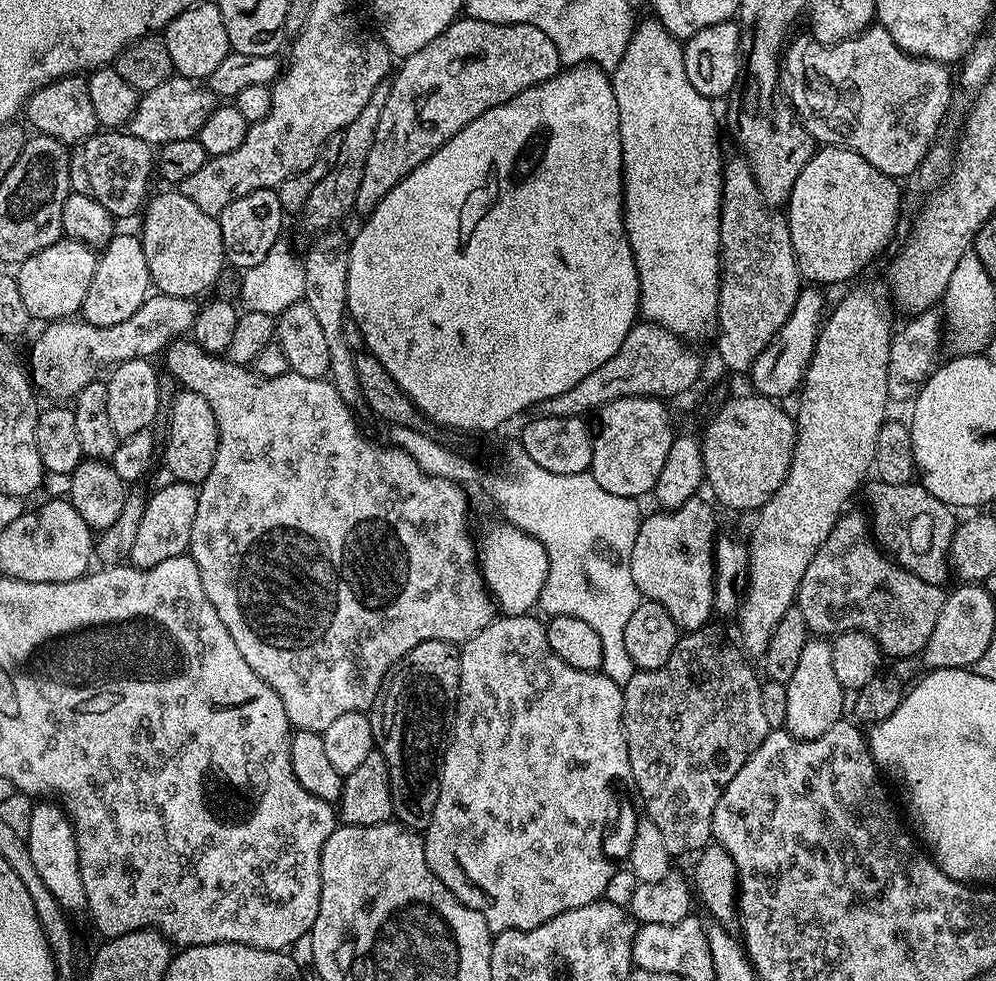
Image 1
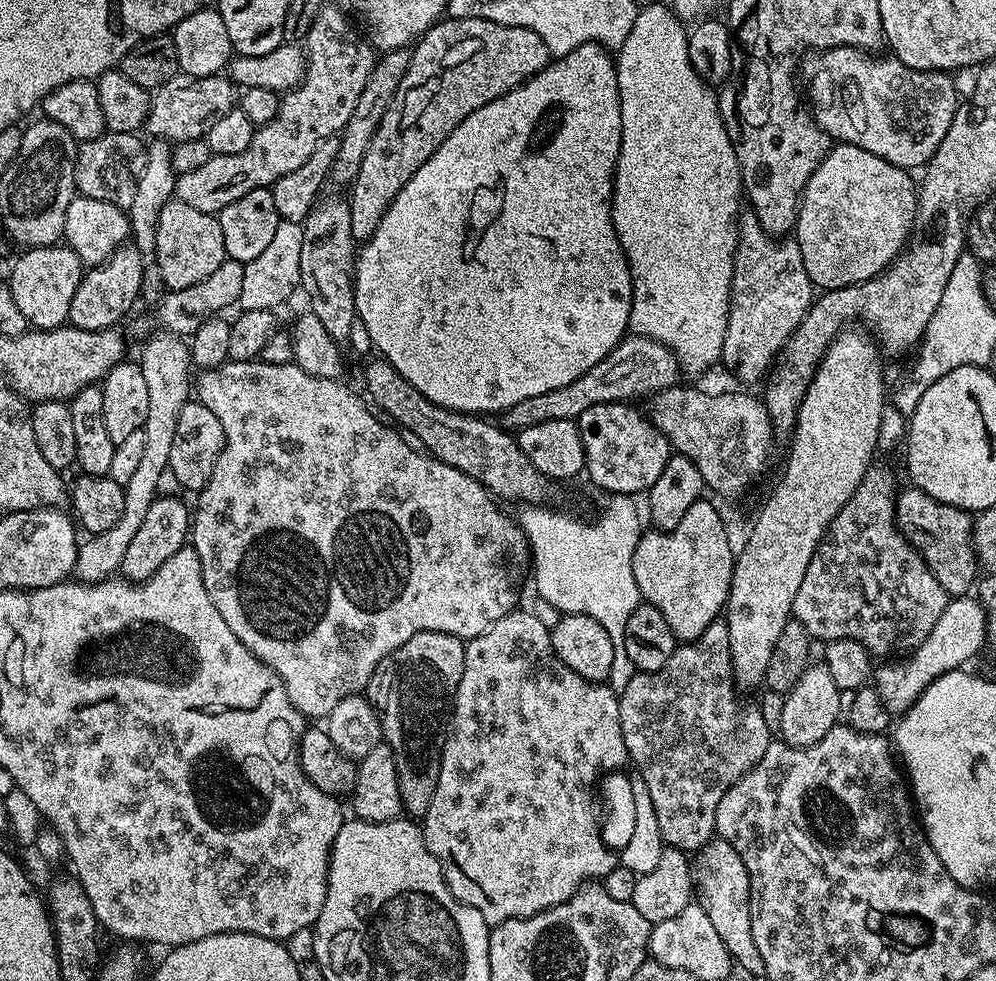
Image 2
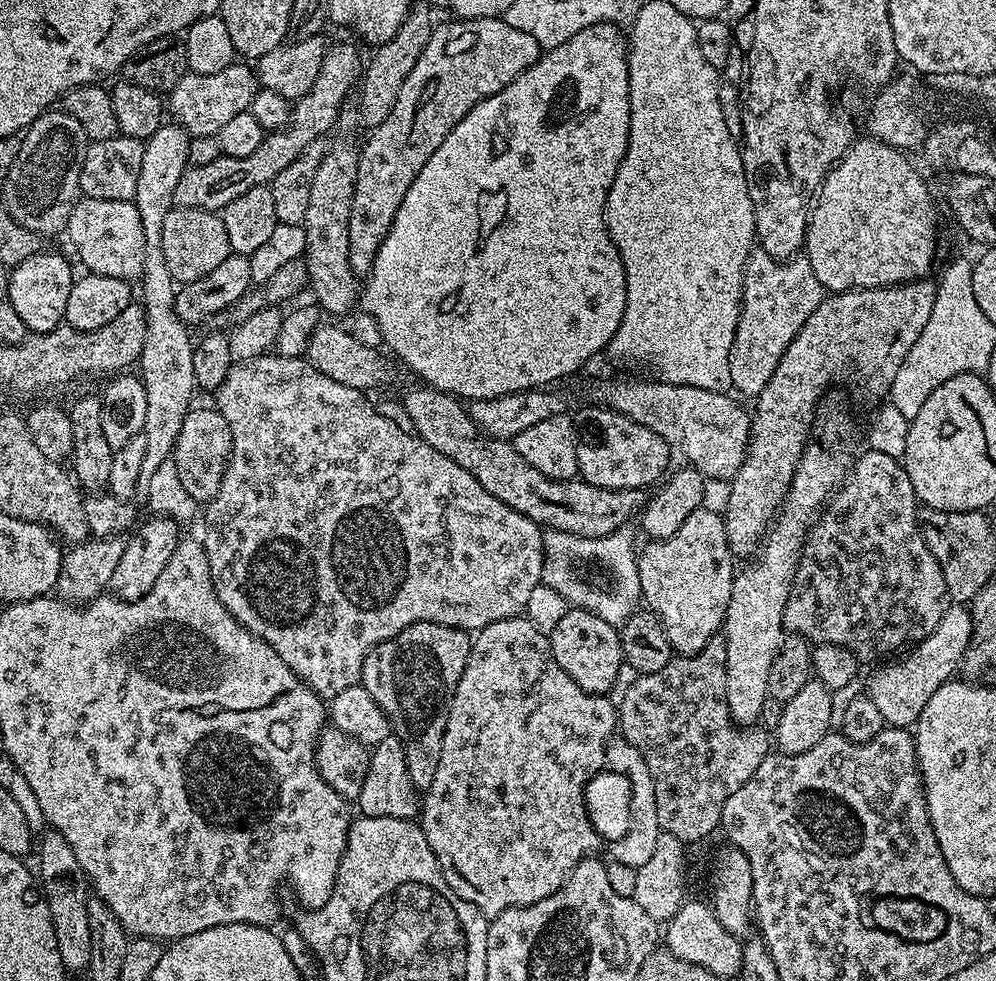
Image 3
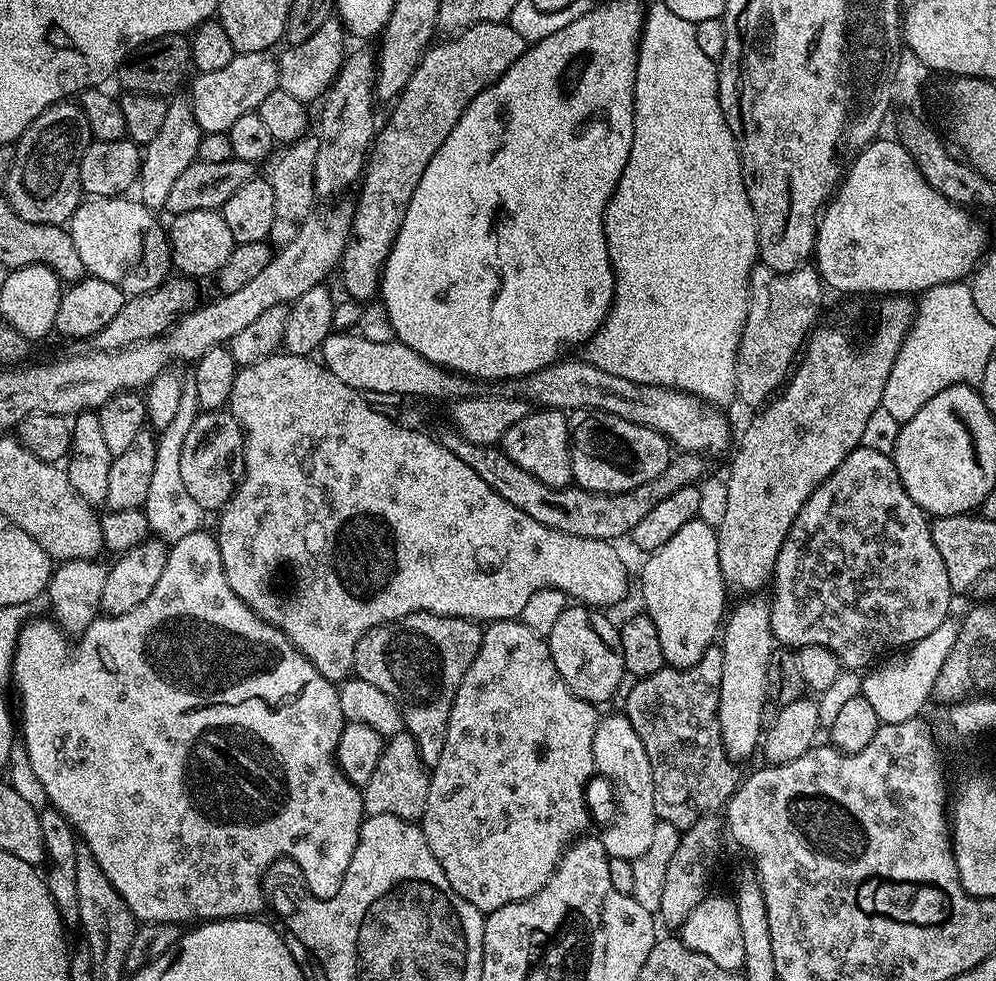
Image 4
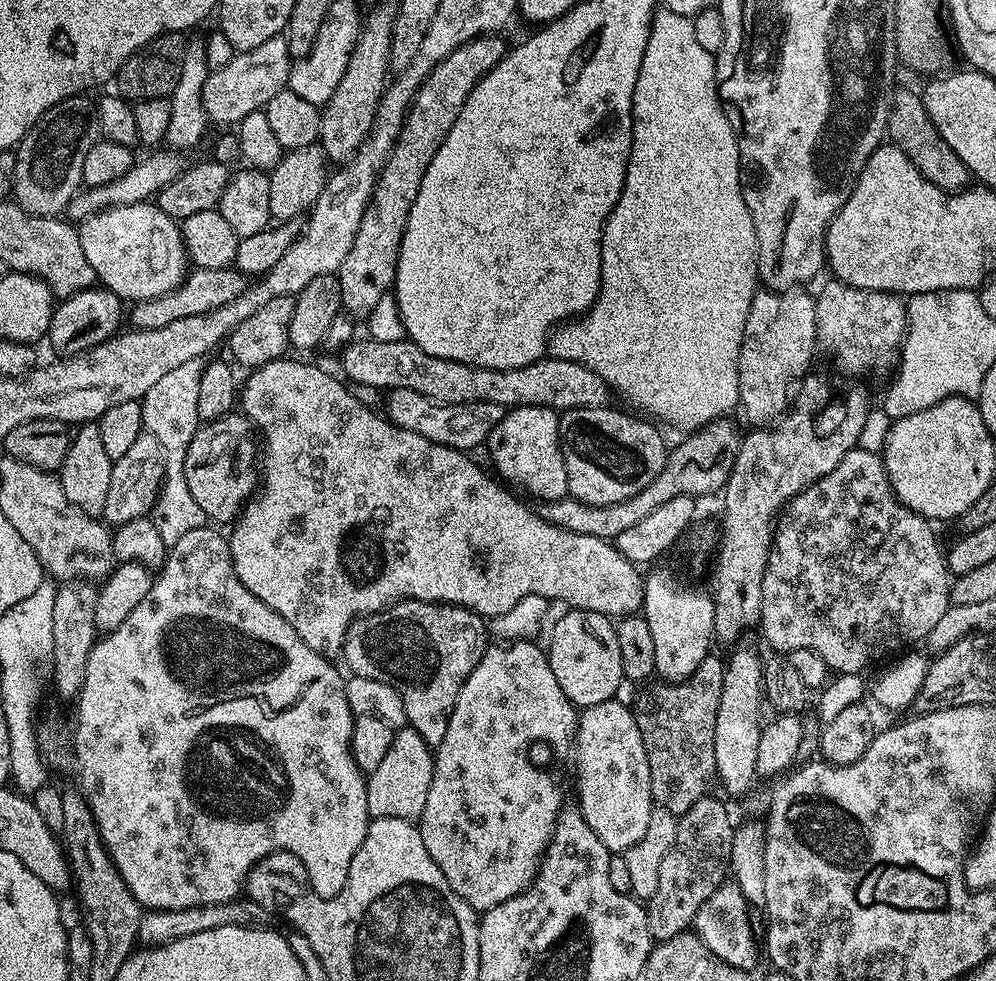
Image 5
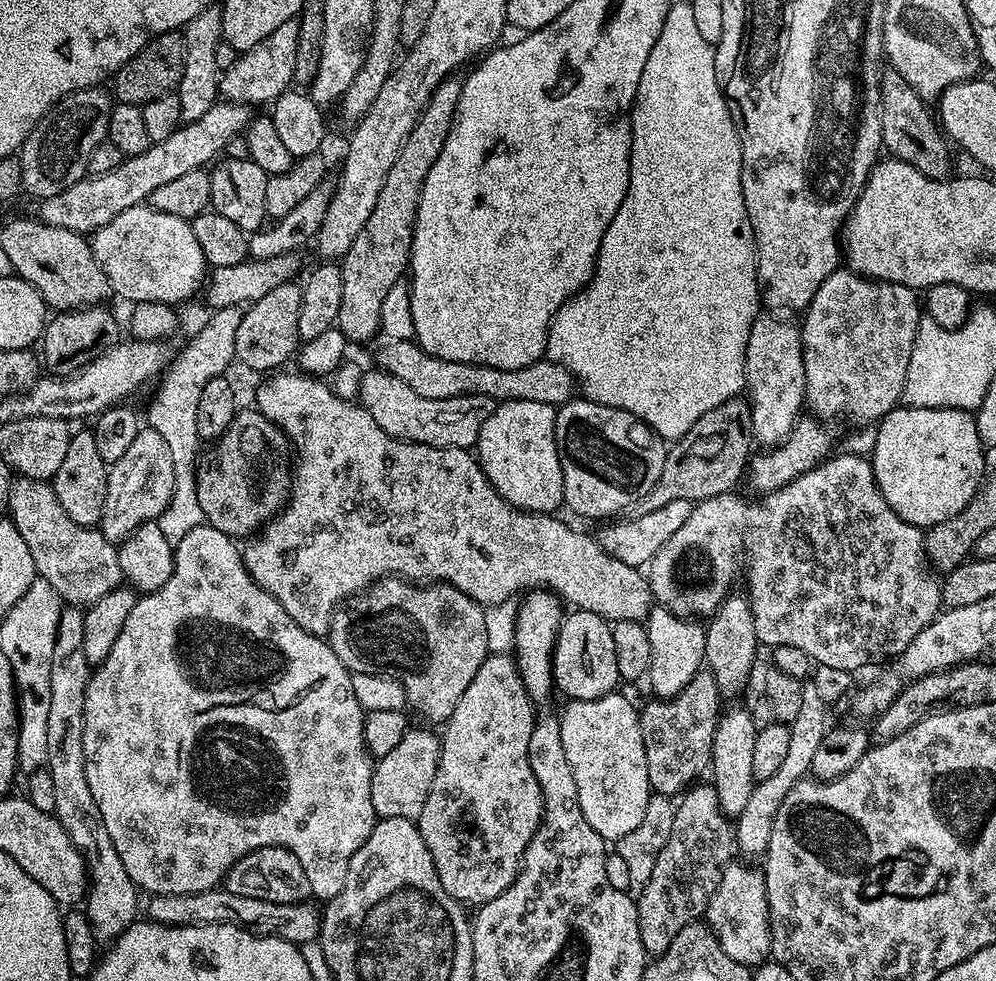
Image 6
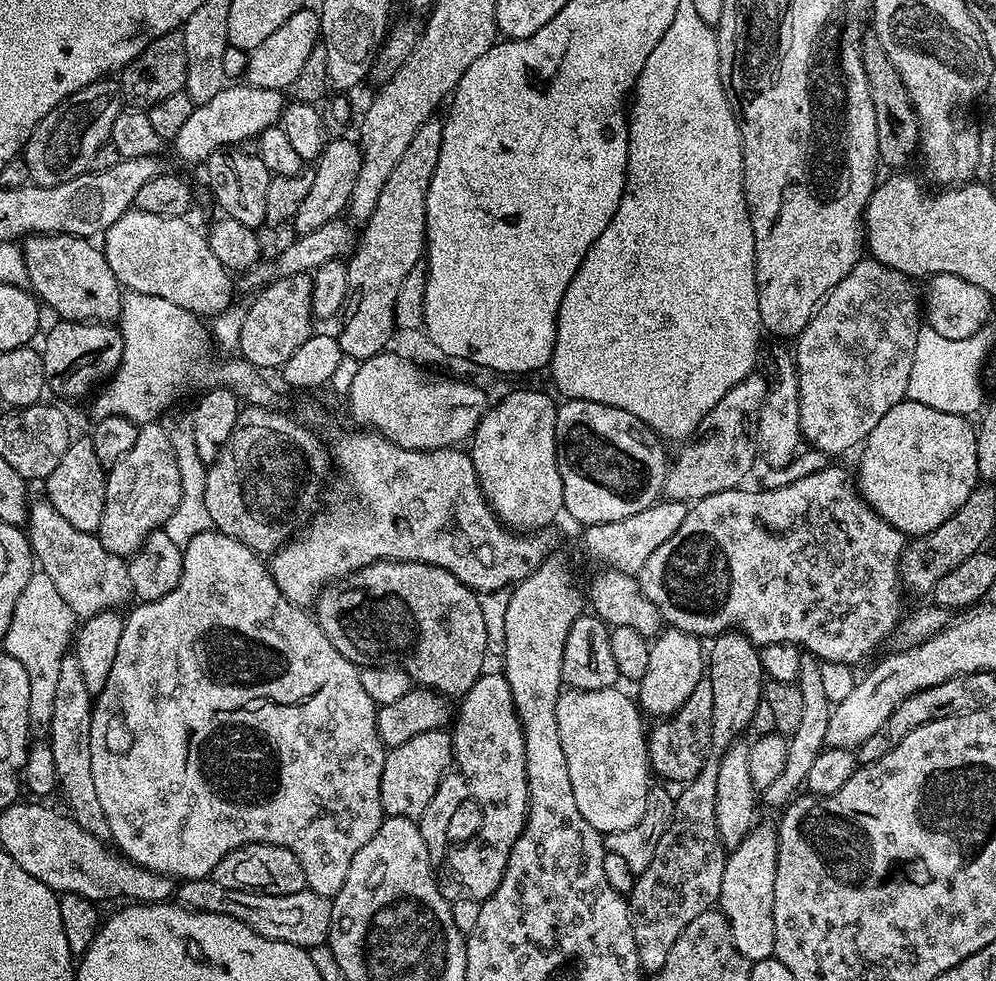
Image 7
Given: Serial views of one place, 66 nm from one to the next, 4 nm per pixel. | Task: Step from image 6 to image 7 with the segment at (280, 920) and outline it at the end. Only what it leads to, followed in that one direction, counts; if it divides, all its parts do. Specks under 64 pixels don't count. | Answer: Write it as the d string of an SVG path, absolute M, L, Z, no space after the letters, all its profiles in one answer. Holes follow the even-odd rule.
M210 878L185 880L175 889L174 900L181 908L192 908L196 912L209 912L210 914L226 914L250 926L260 936L290 942L299 948L311 950L328 943L332 900L313 892L307 886L294 894L275 896L261 892L230 890L226 886L218 886L218 882Z

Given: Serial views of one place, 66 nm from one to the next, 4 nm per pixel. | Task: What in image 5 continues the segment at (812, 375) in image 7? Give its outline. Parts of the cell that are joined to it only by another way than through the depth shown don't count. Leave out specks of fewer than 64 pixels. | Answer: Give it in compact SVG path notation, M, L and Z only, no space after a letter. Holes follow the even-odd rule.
M835 278L821 290L816 302L816 342L821 349L825 348L830 355L836 356L836 364L848 378L864 378L871 372L891 373L898 363L898 349L904 342L904 334L908 331L907 303L895 292L879 292L878 290L862 290L844 284Z

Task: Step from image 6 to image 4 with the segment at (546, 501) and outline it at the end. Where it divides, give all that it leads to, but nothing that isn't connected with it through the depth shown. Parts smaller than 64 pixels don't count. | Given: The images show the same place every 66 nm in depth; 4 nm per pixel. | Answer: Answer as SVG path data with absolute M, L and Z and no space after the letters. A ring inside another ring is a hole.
M558 408L532 410L526 418L522 418L522 422L514 422L514 426L506 430L502 450L515 464L522 466L526 474L532 474L538 482L546 482L546 486L566 488L573 483L568 449L568 416Z

